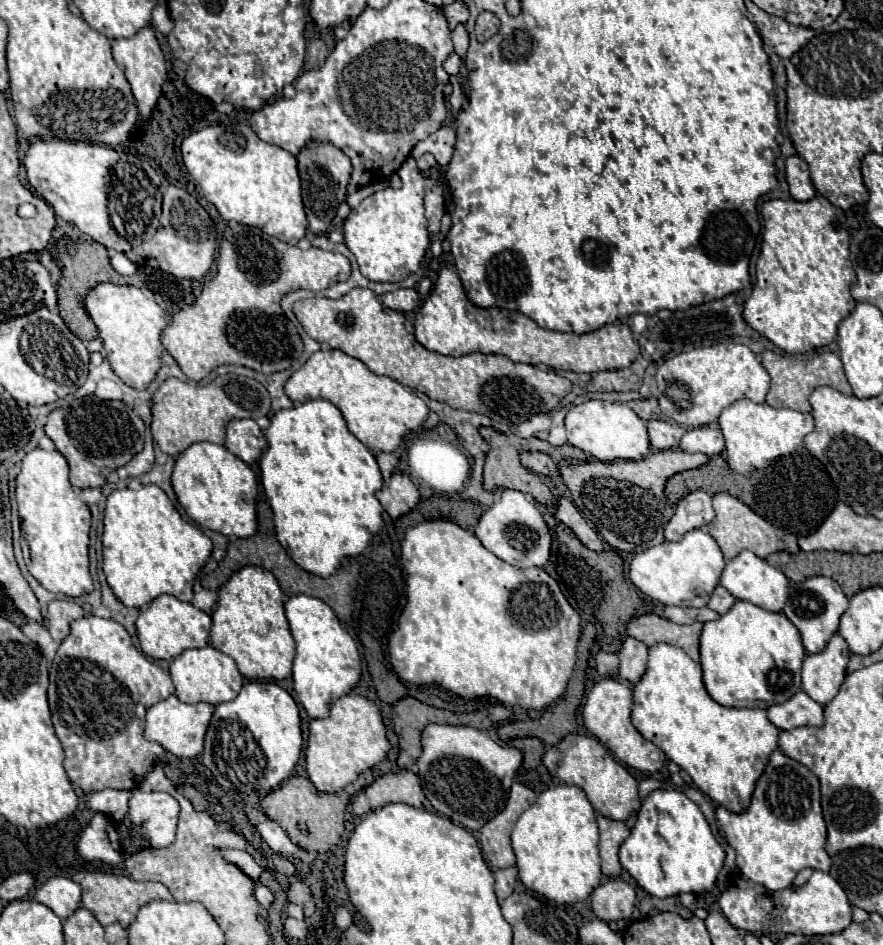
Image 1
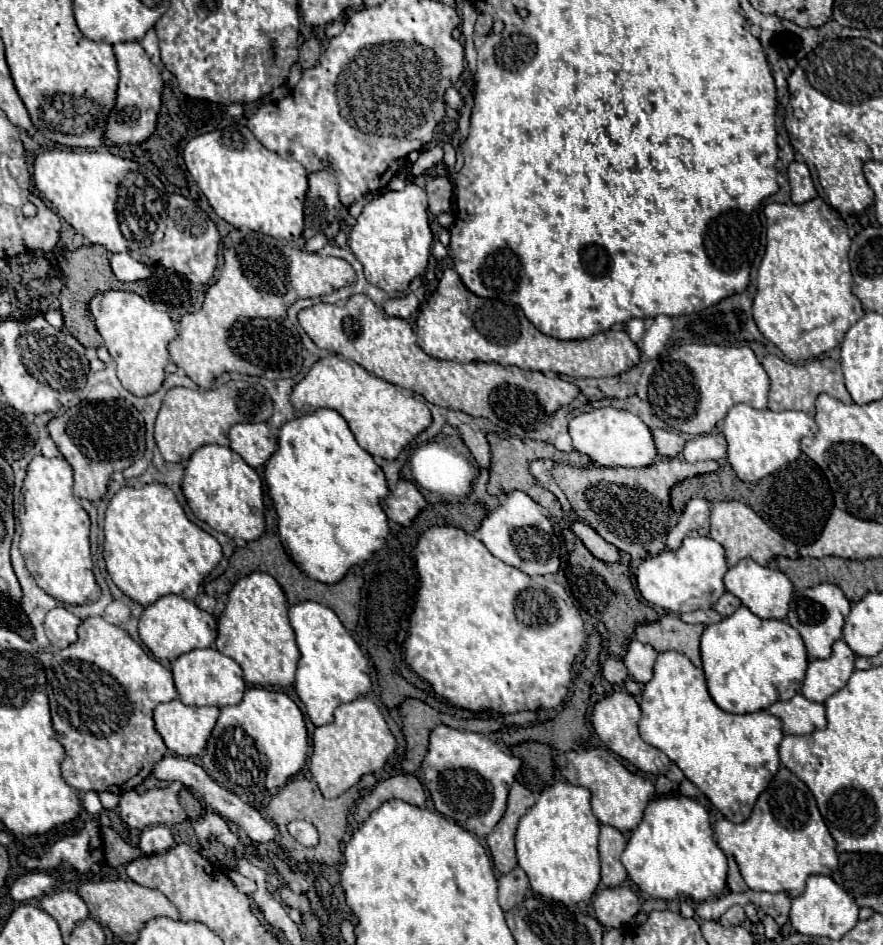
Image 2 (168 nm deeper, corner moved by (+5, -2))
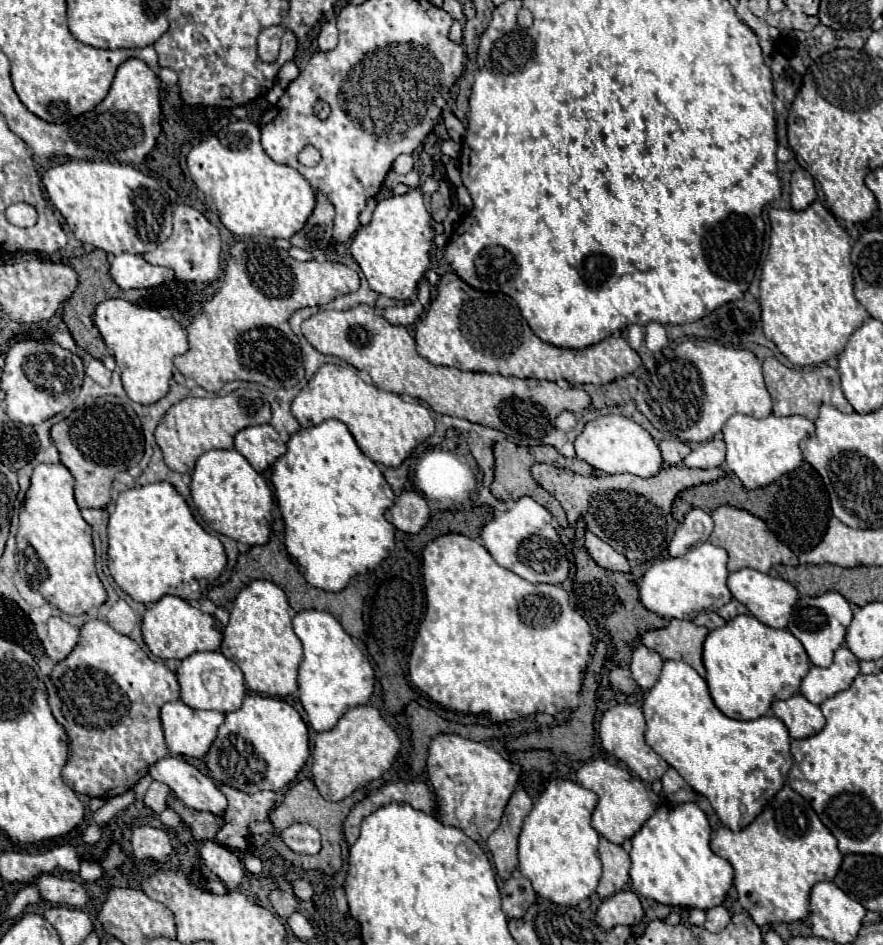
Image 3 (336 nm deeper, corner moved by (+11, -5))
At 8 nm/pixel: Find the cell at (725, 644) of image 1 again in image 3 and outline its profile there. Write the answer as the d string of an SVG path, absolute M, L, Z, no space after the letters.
M736 615L724 627L710 631L702 661L716 707L732 719L758 719L770 711L772 701L796 695L810 667L802 643L790 631L772 629L752 615Z

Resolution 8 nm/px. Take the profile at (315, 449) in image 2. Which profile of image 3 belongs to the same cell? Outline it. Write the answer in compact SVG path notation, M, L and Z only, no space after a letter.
M326 419L320 425L292 433L286 443L286 453L272 465L270 481L284 519L286 551L310 585L324 591L342 591L350 577L374 569L394 549L394 525L384 519L384 511L392 505L394 493L376 463L358 449L342 421Z

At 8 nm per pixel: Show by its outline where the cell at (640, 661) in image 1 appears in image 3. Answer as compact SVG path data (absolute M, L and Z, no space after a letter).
M638 645L632 653L632 663L630 663L630 671L632 671L632 679L636 681L636 685L644 691L648 691L654 683L656 683L656 677L660 677L660 665L662 665L662 657L644 647L644 645Z

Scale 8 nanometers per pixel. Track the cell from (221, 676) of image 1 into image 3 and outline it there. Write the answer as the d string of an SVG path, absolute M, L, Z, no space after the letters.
M202 651L182 659L180 667L176 669L176 679L180 685L182 703L192 709L212 709L220 713L230 713L242 705L242 699L246 695L244 675L240 667L234 661L226 659L220 651Z

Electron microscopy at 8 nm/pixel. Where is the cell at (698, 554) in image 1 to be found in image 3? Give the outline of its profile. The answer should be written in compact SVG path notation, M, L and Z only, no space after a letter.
M700 543L676 559L654 563L640 579L640 601L646 609L666 619L694 619L702 611L716 611L726 605L732 595L726 587L728 553L712 543Z

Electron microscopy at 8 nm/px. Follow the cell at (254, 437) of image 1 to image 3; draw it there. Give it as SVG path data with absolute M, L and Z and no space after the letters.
M272 425L246 427L234 435L234 449L246 457L254 471L268 469L286 449Z

